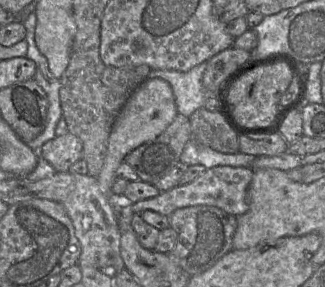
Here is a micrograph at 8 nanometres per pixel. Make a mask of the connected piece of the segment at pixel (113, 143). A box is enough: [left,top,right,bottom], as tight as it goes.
[97,78,178,205]

